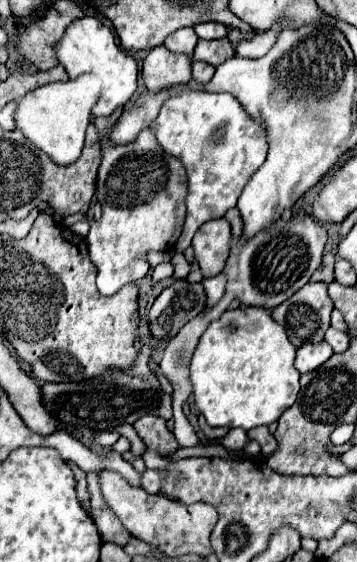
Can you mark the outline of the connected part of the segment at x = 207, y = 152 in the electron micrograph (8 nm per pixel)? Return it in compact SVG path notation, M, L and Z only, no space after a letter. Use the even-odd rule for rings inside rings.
M180 92L162 104L156 124L156 140L184 164L188 176L188 212L182 236L174 246L174 252L184 252L204 222L222 218L228 208L236 206L250 176L264 164L268 142L264 130L226 92Z

